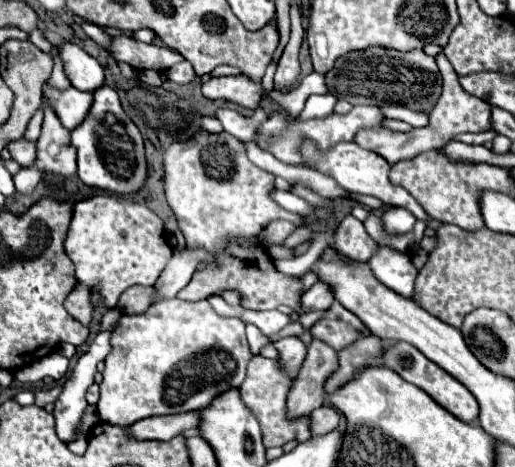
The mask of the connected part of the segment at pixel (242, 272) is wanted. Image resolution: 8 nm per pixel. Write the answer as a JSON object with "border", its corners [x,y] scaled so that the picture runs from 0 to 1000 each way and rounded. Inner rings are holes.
{"border":[[[388,278],[369,300],[334,304],[318,325],[318,407],[326,437],[342,458],[346,484],[357,497],[361,522],[369,531],[396,527],[419,561],[419,570],[400,565],[396,578],[377,587],[369,608],[346,625],[350,642],[384,647],[412,630],[454,621],[466,630],[466,651],[474,660],[532,664],[544,651],[555,651],[567,664],[583,664],[586,600],[540,582],[513,531],[474,531],[450,514],[493,510],[528,471],[555,467],[571,480],[586,475],[579,458],[551,450],[524,424],[524,411],[532,407],[532,377],[505,364],[478,338],[478,321],[466,300],[439,283],[404,287]],[[443,321],[450,321],[450,381],[412,381],[419,347],[427,347],[427,355],[443,347]],[[396,368],[404,368],[404,381],[396,381]]]}

